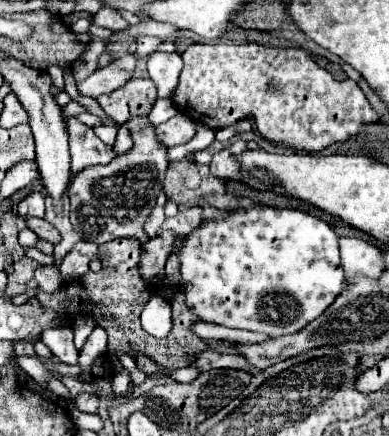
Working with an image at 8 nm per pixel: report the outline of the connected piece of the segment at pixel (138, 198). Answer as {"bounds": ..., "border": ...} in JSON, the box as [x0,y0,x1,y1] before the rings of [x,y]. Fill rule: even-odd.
{"bounds":[69,117,167,243],"border":[[[133,117],[127,121],[133,135],[133,149],[115,157],[109,165],[89,167],[73,177],[69,199],[71,199],[71,225],[85,239],[93,243],[109,243],[121,237],[137,237],[145,243],[143,223],[153,211],[155,199],[163,189],[167,171],[167,151],[157,141],[155,129],[147,117]]]}

